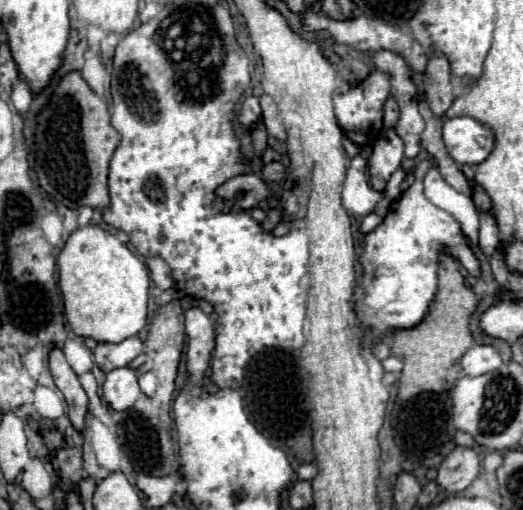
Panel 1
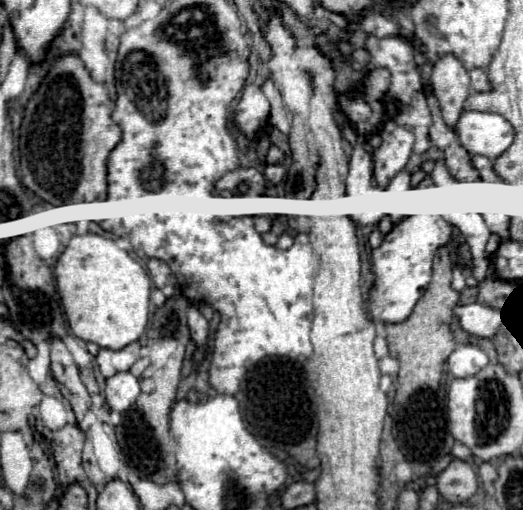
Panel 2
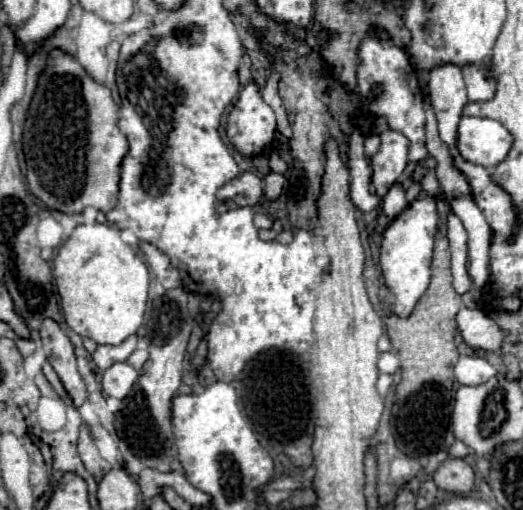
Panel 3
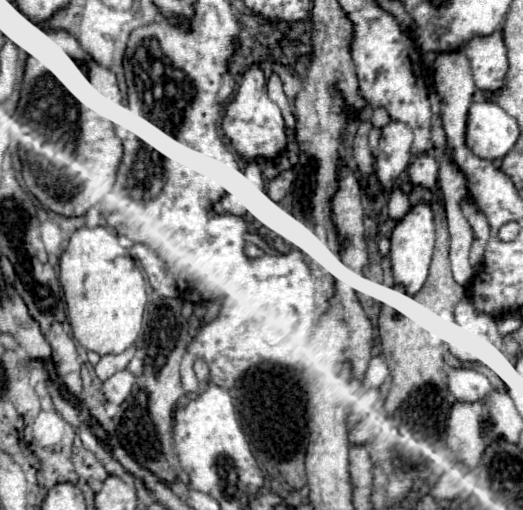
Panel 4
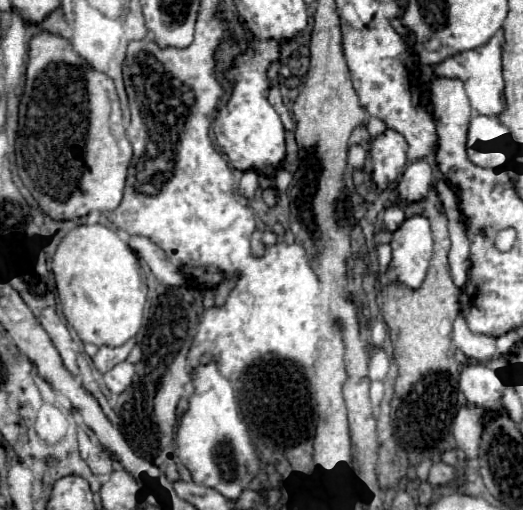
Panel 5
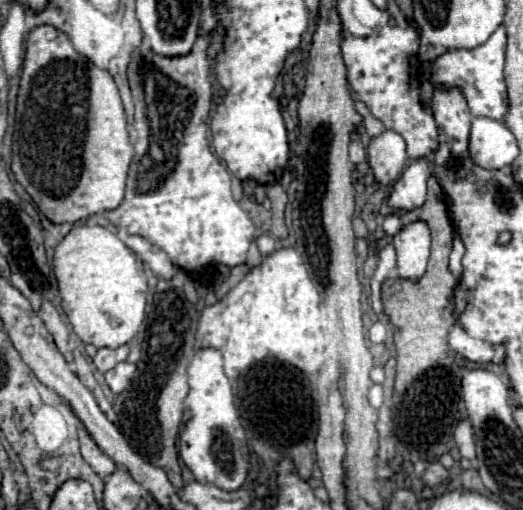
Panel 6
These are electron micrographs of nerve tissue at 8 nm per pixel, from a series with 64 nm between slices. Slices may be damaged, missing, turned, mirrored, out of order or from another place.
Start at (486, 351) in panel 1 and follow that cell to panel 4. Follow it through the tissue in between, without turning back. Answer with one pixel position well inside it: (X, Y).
(467, 386)

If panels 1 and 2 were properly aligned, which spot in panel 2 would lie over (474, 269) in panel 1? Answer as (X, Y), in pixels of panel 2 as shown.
(469, 271)

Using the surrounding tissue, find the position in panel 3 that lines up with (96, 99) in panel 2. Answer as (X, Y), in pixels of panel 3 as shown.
(98, 106)

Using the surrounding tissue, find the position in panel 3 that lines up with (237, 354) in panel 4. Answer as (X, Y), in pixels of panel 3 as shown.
(241, 345)

